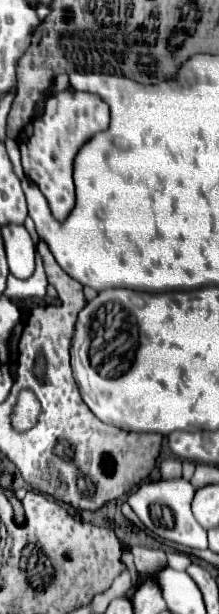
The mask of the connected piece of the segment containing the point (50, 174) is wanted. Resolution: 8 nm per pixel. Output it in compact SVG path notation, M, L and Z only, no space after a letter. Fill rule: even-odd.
M64 90L56 92L46 100L44 112L36 116L30 124L24 126L20 132L20 152L22 152L22 166L30 180L38 184L42 194L46 196L52 214L58 220L64 220L72 206L74 206L74 182L72 182L72 160L78 148L90 140L94 134L108 128L110 116L108 106L98 96L88 92ZM92 116L92 118L88 118Z

